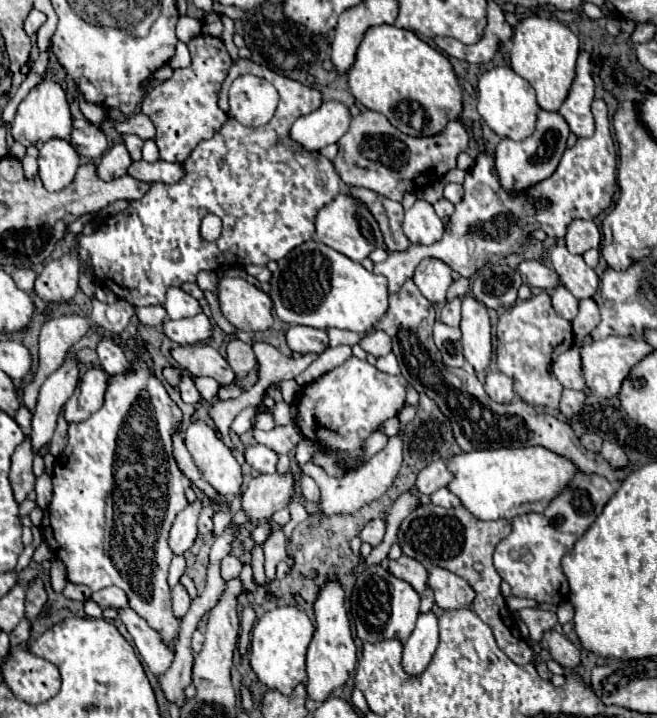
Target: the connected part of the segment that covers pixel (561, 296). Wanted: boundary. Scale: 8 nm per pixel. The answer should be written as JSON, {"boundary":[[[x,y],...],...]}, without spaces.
{"boundary":[[[559,285],[557,289],[551,291],[551,301],[553,301],[553,309],[557,311],[557,315],[561,315],[567,321],[573,321],[575,319],[579,301],[563,285]]]}

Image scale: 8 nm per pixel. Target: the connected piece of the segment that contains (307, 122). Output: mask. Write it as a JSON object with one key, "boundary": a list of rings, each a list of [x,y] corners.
{"boundary":[[[329,101],[323,103],[317,111],[299,117],[291,125],[289,137],[307,151],[319,151],[337,143],[347,133],[349,121],[351,115],[347,107],[339,101]]]}

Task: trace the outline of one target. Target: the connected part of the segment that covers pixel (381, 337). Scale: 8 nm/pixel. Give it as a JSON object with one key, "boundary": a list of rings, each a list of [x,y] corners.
{"boundary":[[[371,331],[367,335],[361,337],[359,341],[359,347],[373,355],[373,357],[383,357],[387,353],[391,353],[391,341],[389,341],[389,335],[383,333],[383,331]]]}

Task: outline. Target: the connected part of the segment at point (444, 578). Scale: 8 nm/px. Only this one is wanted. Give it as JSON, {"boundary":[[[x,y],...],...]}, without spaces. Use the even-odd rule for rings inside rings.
{"boundary":[[[427,567],[429,579],[427,587],[435,595],[435,603],[441,609],[461,609],[461,607],[471,607],[471,601],[475,597],[471,585],[461,579],[459,575],[443,569],[443,567]],[[461,591],[465,593],[461,597]]]}

